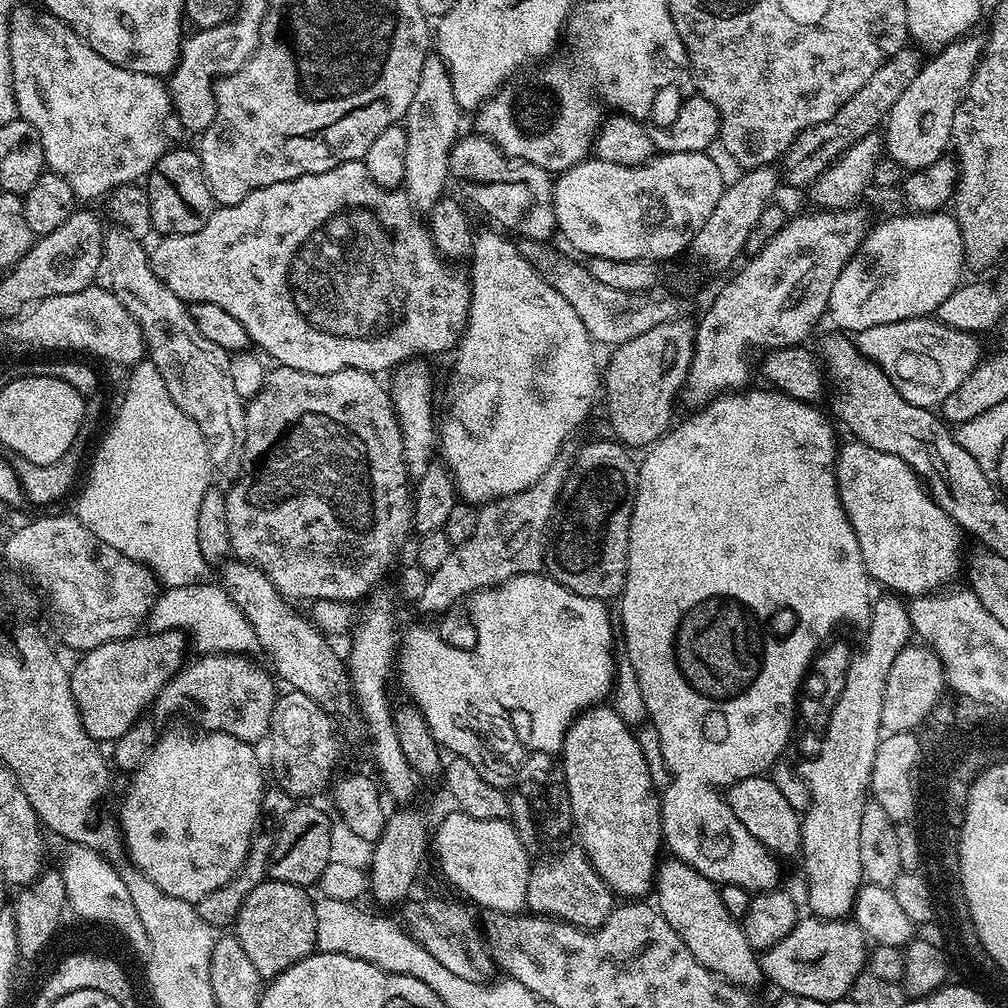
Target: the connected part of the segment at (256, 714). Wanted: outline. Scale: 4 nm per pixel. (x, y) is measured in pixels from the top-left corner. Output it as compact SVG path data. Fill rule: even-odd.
M200 654L196 657L197 660L185 663L174 678L162 686L156 696L155 711L185 712L197 729L225 732L247 744L259 745L259 740L263 736L265 739L272 727L272 708L278 695L273 673L255 664L255 659L247 655Z

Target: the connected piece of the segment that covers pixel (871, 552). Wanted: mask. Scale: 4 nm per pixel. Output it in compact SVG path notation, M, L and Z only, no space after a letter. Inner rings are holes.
M859 442L851 443L845 448L843 445L837 451L836 485L850 526L854 526L868 575L877 585L886 584L896 591L893 593L904 598L927 596L929 592L951 585L955 581L952 579L962 572L960 547L965 540L962 529L948 517L946 510L932 501L932 495L928 493L920 477L910 465L902 462L902 458L894 458L894 454L882 454L882 450L874 450Z

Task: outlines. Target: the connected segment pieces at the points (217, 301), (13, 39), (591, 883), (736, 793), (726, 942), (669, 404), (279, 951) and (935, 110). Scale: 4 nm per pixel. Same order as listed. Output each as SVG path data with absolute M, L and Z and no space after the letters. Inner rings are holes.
M351 160L345 164L334 166L334 170L329 172L306 174L302 178L274 182L274 186L266 186L246 194L246 198L242 198L242 202L217 207L213 211L210 222L206 222L206 226L202 226L202 230L198 230L194 234L165 236L157 239L157 244L151 245L150 259L154 274L158 274L160 281L170 290L174 290L174 294L178 294L180 300L192 304L214 302L214 306L222 306L222 310L227 310L233 318L238 318L238 322L242 322L249 341L253 345L257 344L255 347L265 357L273 356L277 365L310 374L330 374L347 368L381 374L380 372L386 371L385 373L387 373L389 370L395 369L405 360L419 356L429 358L428 356L434 355L435 352L444 352L447 348L448 351L455 349L460 342L464 327L468 324L468 303L472 301L469 277L465 273L463 276L456 269L459 267L442 259L432 244L432 234L427 227L420 226L420 229L417 230L416 249L407 248L400 240L396 240L392 244L392 231L396 228L396 224L392 220L412 220L415 216L418 214L412 207L407 192L378 186L378 182L374 182L374 178L370 178L363 160Z
M36 6L13 9L9 36L12 89L19 119L30 122L30 126L38 130L45 165L70 182L70 190L74 190L77 201L104 198L123 184L143 181L166 151L160 131L168 116L170 120L172 108L167 83L159 76L131 72L128 68L114 66L114 62L106 62L106 58L102 58L102 54L90 47L73 28L66 26L66 22Z
M579 846L564 848L549 860L531 865L526 890L526 908L537 916L552 916L567 924L589 930L600 928L610 918L614 907L614 893L608 883L594 870L590 858Z
M767 775L742 778L728 785L726 799L734 818L738 818L738 822L742 822L742 826L746 826L752 837L769 852L780 858L800 856L801 813L796 812L790 802L786 802L778 786L774 786L774 782Z
M668 858L656 869L654 881L655 907L674 926L678 938L686 942L690 954L706 966L714 974L737 984L739 988L755 989L756 983L761 983L760 956L755 948L746 942L741 921L736 920L722 906L722 898L717 885L706 879L698 870L694 870L686 862L675 858Z
M677 318L670 322L662 322L662 326L654 326L654 330L646 330L638 338L630 338L630 342L615 345L611 349L612 357L602 368L602 404L608 407L608 424L612 427L611 435L619 443L629 449L647 449L656 443L665 432L673 427L672 407L676 404L676 396L681 395L684 384L688 380L690 362L694 354L696 329L692 322Z
M269 878L256 886L243 902L236 916L234 934L262 980L271 980L315 951L316 909L308 895L305 889L292 883Z
M969 34L953 44L948 44L931 57L932 61L921 63L920 71L910 86L906 87L898 97L898 102L888 112L887 119L882 124L882 148L887 159L892 160L901 170L909 173L919 172L922 168L928 168L934 162L940 160L952 144L952 123L956 117L956 107L962 97L967 93L968 84L972 80L973 73L980 61L980 55L984 53L984 40Z

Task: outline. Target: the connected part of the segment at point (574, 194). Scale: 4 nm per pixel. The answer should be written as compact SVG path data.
M585 158L559 173L552 190L559 235L564 235L577 248L577 253L585 252L588 258L640 260L640 224L656 224L652 216L644 220L644 204L636 204L648 192L644 188L644 176L652 176L652 172L644 172L644 164L631 168L595 158Z

